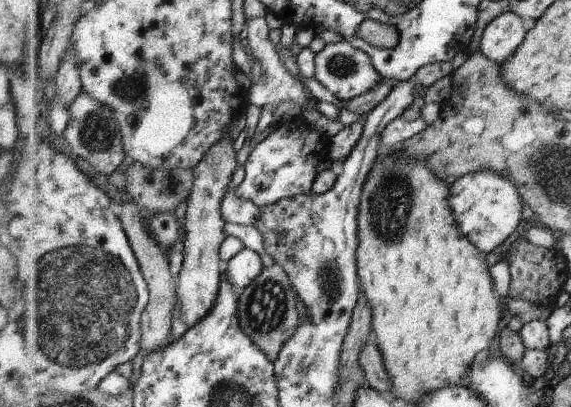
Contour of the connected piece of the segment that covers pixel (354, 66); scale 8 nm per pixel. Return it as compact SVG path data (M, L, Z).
M349 42L329 43L323 50L315 54L314 78L339 100L350 100L357 96L363 96L374 90L383 81L382 74L375 69L373 59L366 51L352 46Z

